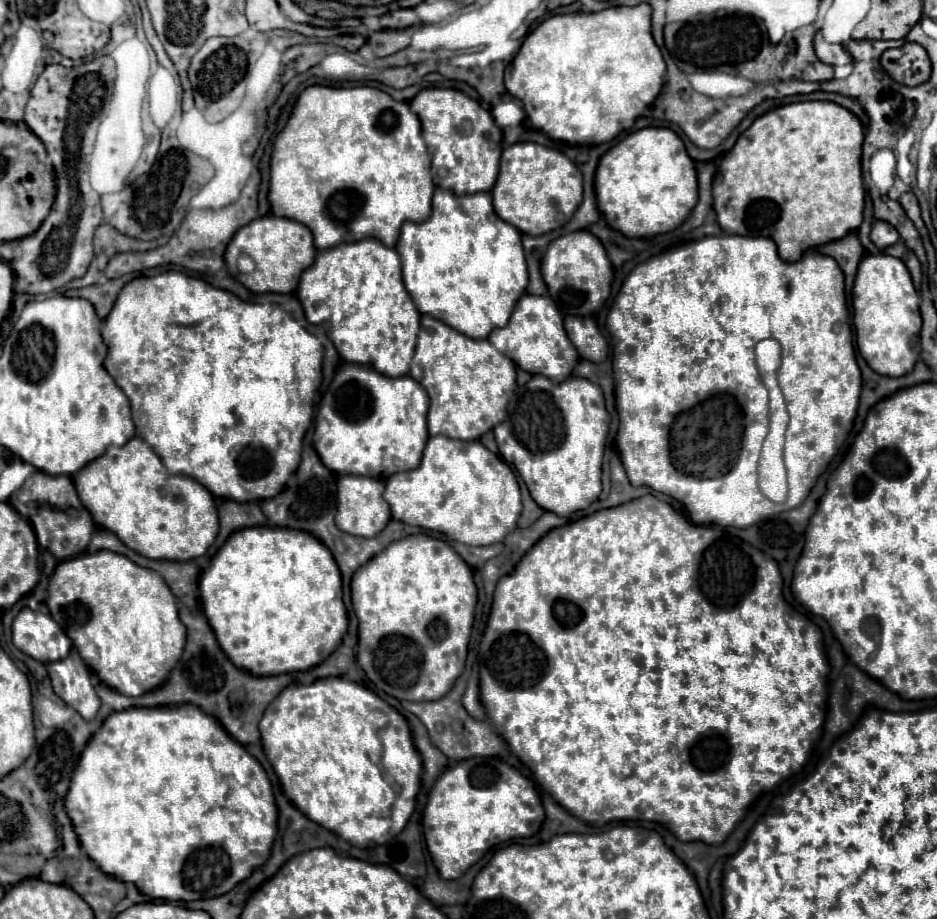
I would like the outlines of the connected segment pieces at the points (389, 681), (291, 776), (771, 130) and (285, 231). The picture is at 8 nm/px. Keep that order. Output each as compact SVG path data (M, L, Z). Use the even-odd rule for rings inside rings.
M424 533L410 535L406 539L390 543L382 553L374 555L366 565L362 565L354 573L354 577L352 577L352 607L354 607L354 613L360 621L360 627L358 627L358 665L364 669L366 677L380 691L384 691L386 695L396 697L400 701L436 701L436 699L442 699L452 689L456 677L464 669L464 661L466 661L466 653L468 653L468 641L470 641L470 631L472 631L472 623L474 623L474 607L476 607L476 585L472 579L472 569L462 561L462 557L448 543L434 539L430 535L424 535Z
M326 677L312 685L288 685L266 707L260 735L284 795L310 821L334 831L360 849L388 843L406 827L420 789L422 759L412 743L408 721L370 689L344 677Z
M800 101L760 115L722 157L720 181L712 185L714 211L728 235L770 237L784 261L798 261L808 249L842 239L862 223L864 185L860 171L864 131L860 121L832 101Z
M274 215L258 217L252 223L238 229L224 253L224 261L226 261L230 275L234 279L238 279L246 289L250 289L254 293L268 293L270 291L270 293L284 293L284 295L296 291L302 271L306 271L310 267L310 263L314 263L314 257L316 257L316 249L312 243L310 229L302 223L292 221L292 219L274 217ZM246 253L256 263L256 269L252 271L252 275L250 273L240 275L236 269L238 257L246 255Z

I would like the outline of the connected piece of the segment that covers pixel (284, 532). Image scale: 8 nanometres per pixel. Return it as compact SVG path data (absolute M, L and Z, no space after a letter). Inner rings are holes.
M246 527L228 537L200 579L204 615L234 667L256 675L306 671L322 663L342 641L348 617L342 601L342 577L330 549L314 535L284 527Z

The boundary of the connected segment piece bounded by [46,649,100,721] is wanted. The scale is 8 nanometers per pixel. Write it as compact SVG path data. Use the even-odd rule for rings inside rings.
M72 649L66 659L58 663L48 663L48 675L54 687L54 693L72 709L76 709L82 719L92 721L100 709L100 699L92 687L90 671L82 663L80 655Z

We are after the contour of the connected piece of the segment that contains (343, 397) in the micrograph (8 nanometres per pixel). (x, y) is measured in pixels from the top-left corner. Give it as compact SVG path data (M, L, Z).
M344 363L336 371L328 391L320 401L320 407L316 413L314 437L312 437L314 449L330 471L342 473L342 475L386 479L398 471L412 471L414 467L418 467L426 439L428 439L426 413L428 413L428 395L418 381L410 379L408 375L386 377L374 371L370 365Z

